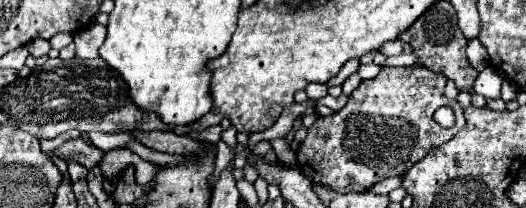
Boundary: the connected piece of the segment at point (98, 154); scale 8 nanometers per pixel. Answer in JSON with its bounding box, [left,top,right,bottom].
[50,138,104,168]

